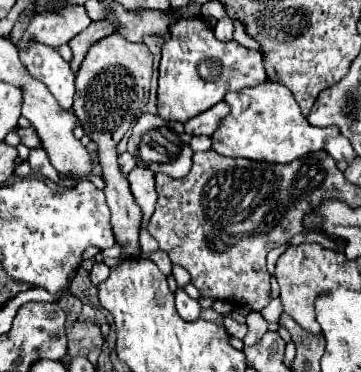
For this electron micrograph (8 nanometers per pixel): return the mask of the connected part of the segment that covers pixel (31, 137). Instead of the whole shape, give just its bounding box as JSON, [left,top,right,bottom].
[19,126,41,148]

